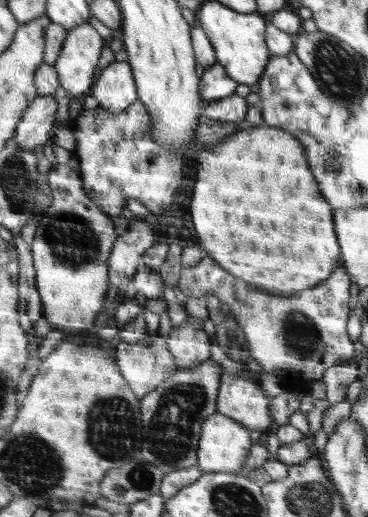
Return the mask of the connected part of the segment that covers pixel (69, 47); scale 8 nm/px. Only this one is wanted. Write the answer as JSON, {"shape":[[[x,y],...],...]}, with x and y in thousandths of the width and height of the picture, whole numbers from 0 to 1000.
{"shape":[[[242,43],[185,62],[144,126],[166,170],[193,186],[215,191],[215,182],[247,170],[274,93],[274,70],[242,50]]]}

